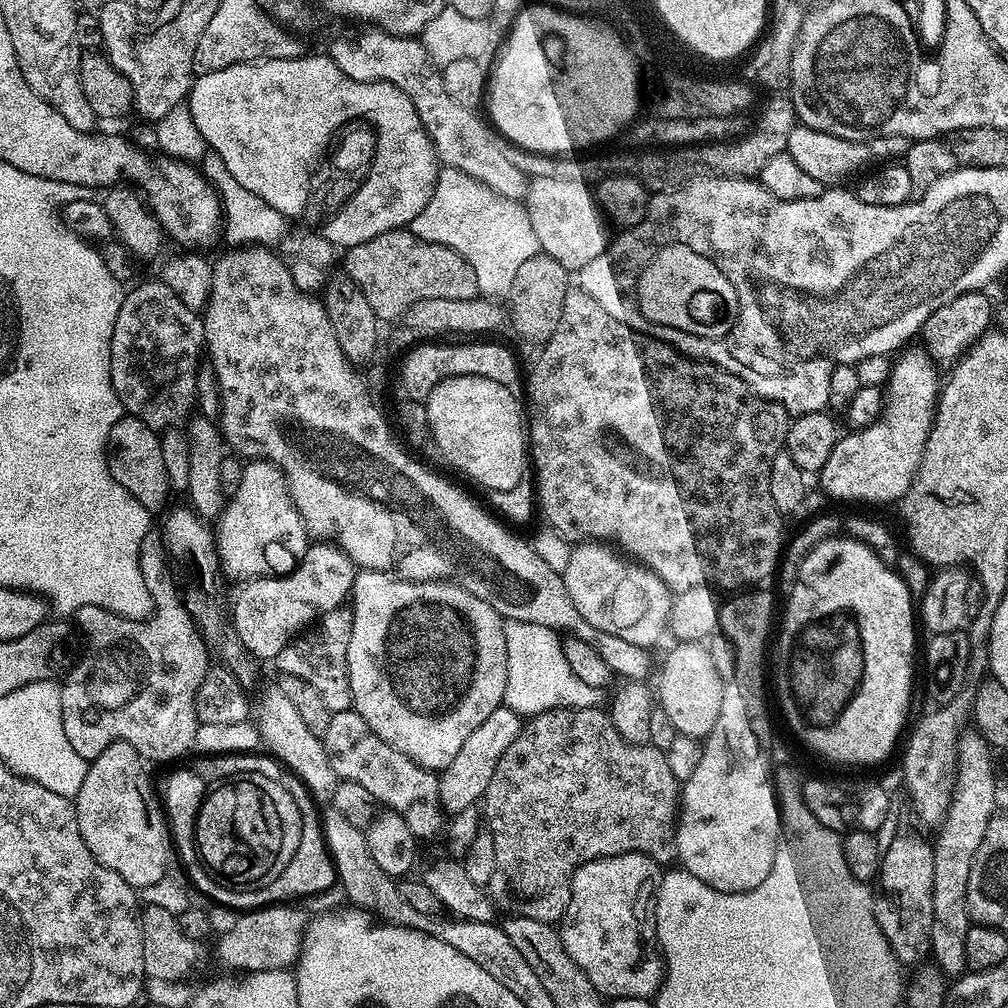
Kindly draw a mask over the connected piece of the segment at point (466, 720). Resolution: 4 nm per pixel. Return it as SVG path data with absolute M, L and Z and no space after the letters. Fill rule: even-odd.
M360 570L355 573L350 595L350 611L352 614L352 629L350 630L349 646L346 650L346 666L348 667L348 686L352 695L352 708L360 715L364 721L370 726L370 730L374 730L374 734L378 734L378 738L382 738L390 746L394 746L394 750L398 750L402 754L406 754L416 764L421 764L424 768L433 770L442 770L450 762L450 758L454 758L454 754L458 754L462 742L466 742L466 738L470 738L470 734L474 730L478 730L478 726L482 726L482 722L486 722L486 718L490 718L490 714L494 714L494 710L501 707L504 703L504 695L506 694L506 634L504 633L505 621L500 615L493 610L486 602L482 602L482 598L478 598L474 594L467 592L462 585L449 582L447 580L401 580L395 575L387 572L373 572L371 570Z

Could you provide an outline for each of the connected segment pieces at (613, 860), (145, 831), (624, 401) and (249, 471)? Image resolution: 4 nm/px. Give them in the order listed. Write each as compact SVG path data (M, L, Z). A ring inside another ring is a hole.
M631 852L586 862L572 876L568 910L558 931L562 946L601 997L647 1000L660 991L664 961L656 942L656 890L661 875L661 865Z
M115 741L91 760L86 782L82 782L82 790L74 797L78 830L82 830L90 854L137 890L158 883L170 869L166 817L157 797L156 800L152 797L143 766L142 757L130 742Z
M572 286L564 293L564 301L562 302L562 318L558 322L558 326L554 330L554 334L550 334L550 338L543 341L540 357L536 360L536 365L532 368L532 373L526 376L526 392L528 388L528 396L532 399L534 407L540 411L540 416L544 419L544 429L540 432L540 437L536 440L536 445L531 445L530 456L536 459L536 472L534 471L535 483L535 499L538 501L538 512L548 519L548 524L560 536L565 536L571 542L607 542L609 545L615 546L621 553L627 554L635 563L643 564L658 579L663 582L673 593L685 592L691 588L706 588L713 590L719 588L732 588L728 590L744 590L749 586L756 586L759 580L764 580L772 571L777 571L778 565L782 560L782 553L786 547L786 535L784 536L784 524L782 521L782 513L774 506L774 498L770 498L770 466L774 466L774 458L785 447L788 439L788 426L790 423L790 414L776 400L767 400L764 396L759 396L752 389L751 385L738 378L732 372L720 368L716 364L711 364L708 360L697 360L694 356L686 356L679 352L677 348L672 347L664 340L659 340L653 336L647 336L644 332L634 330L630 326L626 326L622 322L618 322L618 318L613 318L605 308L598 302L594 302L594 298L590 298L590 294L586 294L578 286ZM688 416L716 416L716 428L706 428L708 424L698 424L698 420L688 418Z
M252 458L244 464L242 482L234 495L227 497L224 511L218 518L218 525L214 535L223 575L237 576L240 582L265 576L284 576L287 572L293 572L306 554L310 543L310 533L304 527L304 519L294 506L292 493L288 491L288 483L284 480L282 470L269 460Z

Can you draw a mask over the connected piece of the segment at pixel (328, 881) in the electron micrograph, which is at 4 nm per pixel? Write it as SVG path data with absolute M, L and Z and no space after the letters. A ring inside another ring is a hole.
M295 776L291 780L294 788L294 802L300 808L300 841L298 842L298 850L294 850L294 858L290 858L290 862L286 862L286 870L282 870L282 874L278 874L278 878L274 878L274 882L270 882L270 886L265 889L258 890L237 890L229 888L227 884L217 882L210 875L209 869L205 868L203 863L197 868L192 868L192 872L188 875L191 887L197 893L200 892L204 896L209 896L213 901L213 905L230 908L235 910L255 910L265 903L264 896L269 896L272 902L292 902L295 896L316 896L319 892L324 892L332 884L335 885L336 868L333 866L332 856L328 852L328 844L324 841L324 830L322 827L322 816L316 807L317 801L305 784Z

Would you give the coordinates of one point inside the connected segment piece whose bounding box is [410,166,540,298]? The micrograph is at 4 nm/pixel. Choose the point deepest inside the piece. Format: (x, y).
(494, 235)

